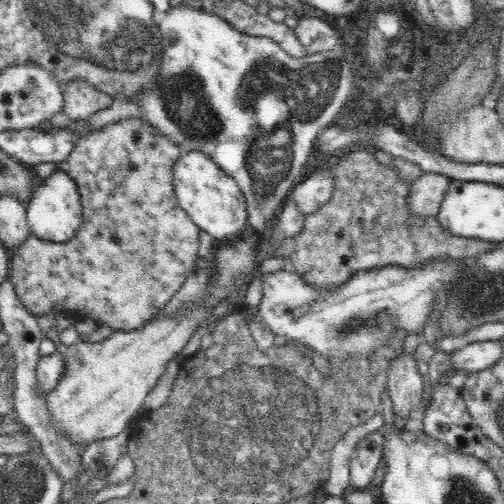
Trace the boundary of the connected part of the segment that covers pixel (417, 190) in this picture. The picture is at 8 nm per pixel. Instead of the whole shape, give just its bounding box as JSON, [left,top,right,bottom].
[410,173,450,217]

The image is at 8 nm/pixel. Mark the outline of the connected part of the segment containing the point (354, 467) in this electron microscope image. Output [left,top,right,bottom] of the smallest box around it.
[350,430,383,490]

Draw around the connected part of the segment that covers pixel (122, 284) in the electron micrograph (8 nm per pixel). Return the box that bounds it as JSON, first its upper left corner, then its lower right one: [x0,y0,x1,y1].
[8,116,200,331]

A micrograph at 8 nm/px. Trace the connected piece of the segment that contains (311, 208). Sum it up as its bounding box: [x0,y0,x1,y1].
[290,166,336,216]

